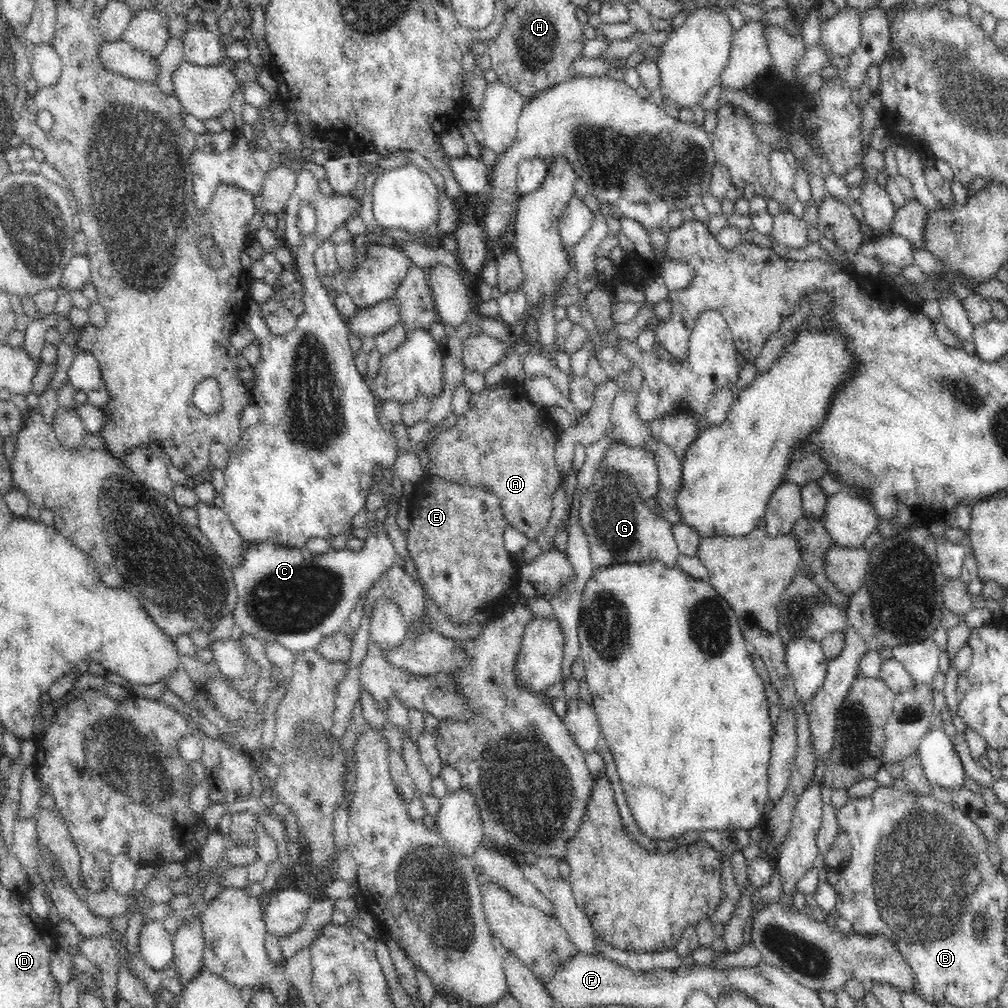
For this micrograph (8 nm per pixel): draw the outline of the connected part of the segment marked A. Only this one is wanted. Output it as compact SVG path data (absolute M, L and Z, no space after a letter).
M504 385L472 393L470 410L427 447L431 465L426 474L488 491L497 498L509 525L530 541L535 540L549 524L552 498L562 478L555 462L559 436L548 422L545 408L532 406L528 398L511 398L511 391Z

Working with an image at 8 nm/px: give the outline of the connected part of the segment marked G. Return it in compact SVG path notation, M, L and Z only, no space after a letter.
M596 470L592 486L580 500L580 526L589 543L589 558L596 569L650 560L672 566L680 556L671 522L663 515L653 514L639 495L635 480L618 471Z

